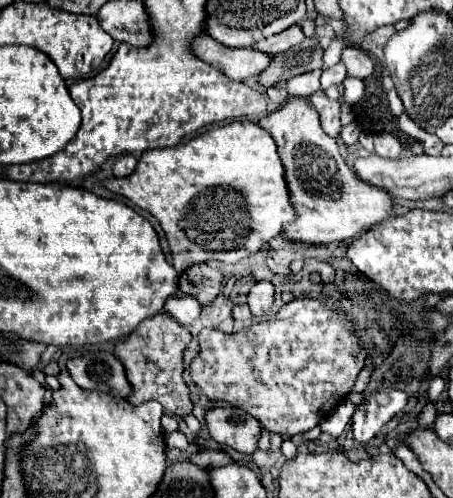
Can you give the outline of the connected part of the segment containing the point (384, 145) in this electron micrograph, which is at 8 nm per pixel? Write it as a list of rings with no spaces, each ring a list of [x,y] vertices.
[[[377,133],[375,135],[375,153],[379,157],[387,157],[387,159],[397,159],[401,155],[403,147],[399,143],[399,139],[395,139],[389,133]]]

